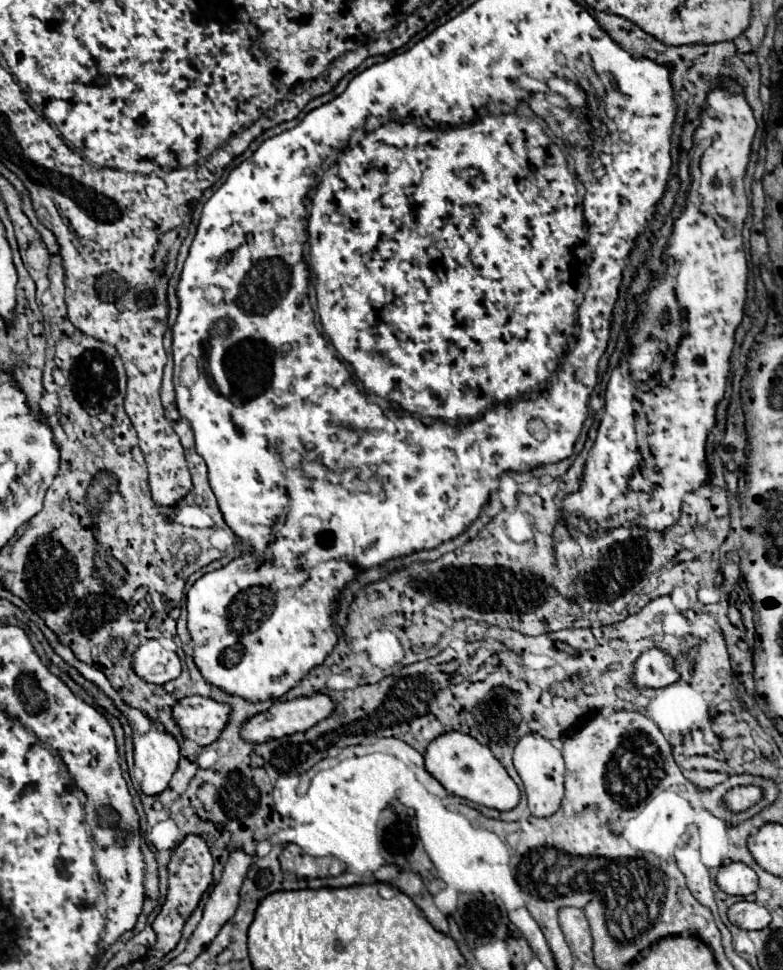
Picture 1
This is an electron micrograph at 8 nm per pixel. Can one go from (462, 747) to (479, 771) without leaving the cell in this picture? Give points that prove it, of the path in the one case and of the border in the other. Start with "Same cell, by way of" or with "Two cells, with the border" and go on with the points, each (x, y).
Same cell, by way of (470, 757)

